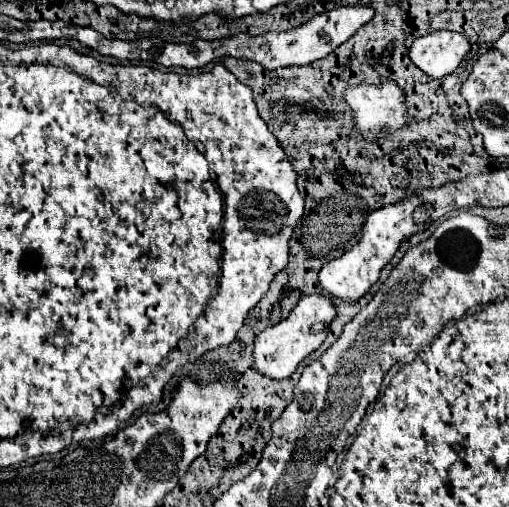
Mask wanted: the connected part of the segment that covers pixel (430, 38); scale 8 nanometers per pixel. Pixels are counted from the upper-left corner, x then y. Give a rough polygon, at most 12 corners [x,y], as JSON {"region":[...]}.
{"region":[[453,31],[417,39],[409,59],[433,79],[453,73],[471,43]]}

